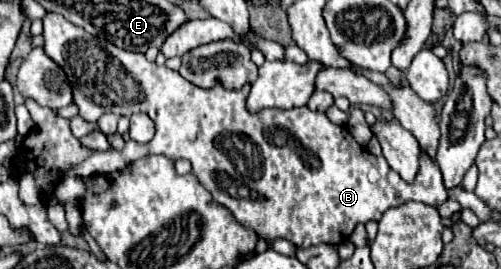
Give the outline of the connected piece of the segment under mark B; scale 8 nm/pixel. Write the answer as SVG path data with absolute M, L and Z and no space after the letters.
M105 44L105 50L115 56L121 66L139 80L143 102L133 102L137 108L145 104L143 110L151 116L157 126L155 138L147 144L138 144L133 140L125 143L121 152L95 152L79 166L71 168L67 176L97 176L121 170L123 164L133 162L145 154L165 154L171 160L187 158L193 166L193 174L199 182L213 194L213 198L231 210L243 226L263 226L263 240L273 242L277 238L285 238L293 242L297 248L309 248L315 244L339 244L349 238L357 224L367 224L369 220L379 220L383 212L391 206L399 206L403 202L415 200L429 206L439 206L447 200L447 188L441 180L441 170L427 156L421 154L421 170L413 184L401 180L397 172L389 168L383 156L373 156L367 148L359 146L355 138L349 134L345 126L333 124L325 112L311 112L309 108L265 108L257 114L249 114L245 110L245 94L237 90L223 90L215 86L211 90L203 90L191 82L187 82L179 72L169 70L167 66L157 66L149 62L141 52L129 52L117 48L115 44Z

